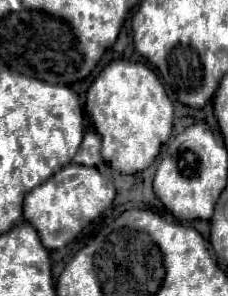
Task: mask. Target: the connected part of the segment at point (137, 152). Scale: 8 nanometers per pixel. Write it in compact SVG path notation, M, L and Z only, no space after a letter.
M125 59L111 61L87 91L85 109L101 135L101 157L111 169L133 175L147 169L159 155L162 141L168 141L173 129L173 103L169 101L157 75L143 63Z

